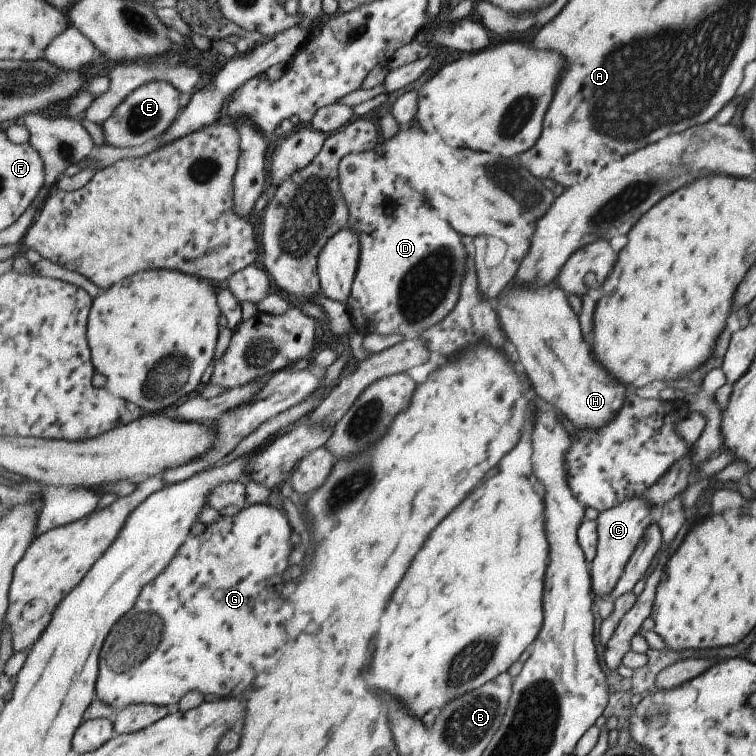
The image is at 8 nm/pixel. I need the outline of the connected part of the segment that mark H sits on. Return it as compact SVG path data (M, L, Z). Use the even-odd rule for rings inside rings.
M527 286L527 288L509 290L507 294L498 298L501 300L499 308L501 324L507 332L507 338L515 344L515 348L519 348L519 360L527 368L527 376L531 376L531 380L535 382L533 386L537 394L555 408L559 408L572 422L575 430L600 431L608 427L623 408L627 392L625 386L615 376L611 376L611 372L607 372L607 368L599 364L597 358L593 356L595 354L593 346L587 344L587 340L583 338L579 318L567 300L567 294L563 296L563 290L557 286L539 288L539 290L529 290Z

